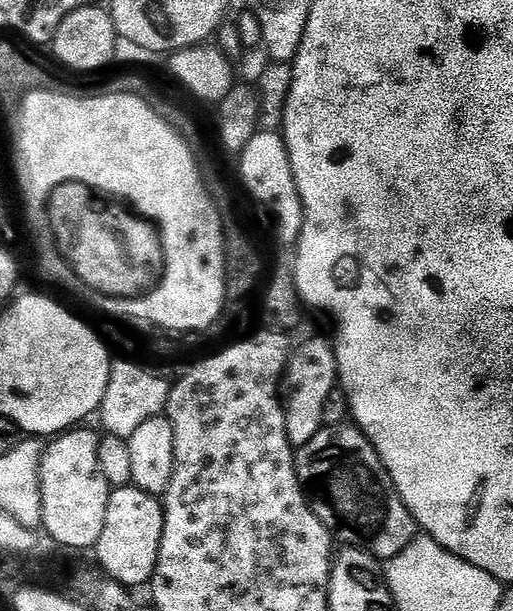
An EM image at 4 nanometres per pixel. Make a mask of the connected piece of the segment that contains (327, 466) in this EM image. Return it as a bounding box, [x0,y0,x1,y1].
[295,424,417,563]

